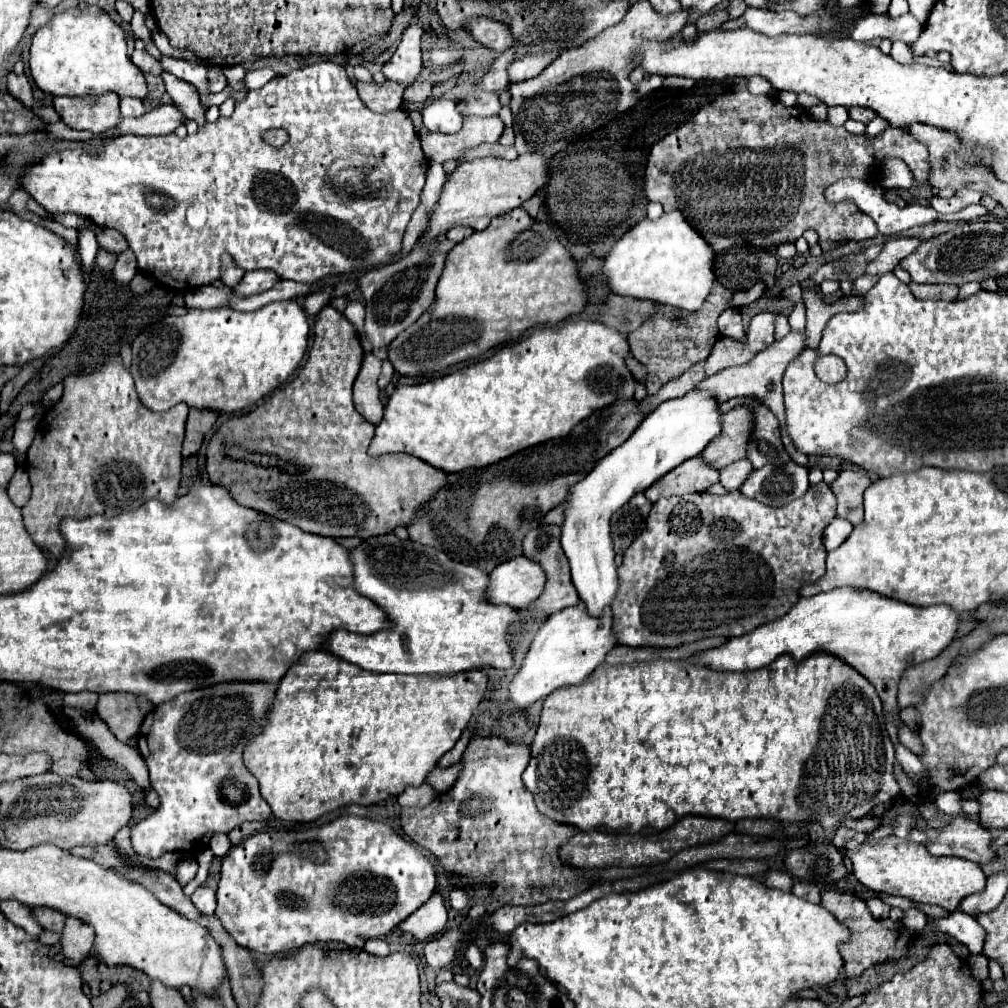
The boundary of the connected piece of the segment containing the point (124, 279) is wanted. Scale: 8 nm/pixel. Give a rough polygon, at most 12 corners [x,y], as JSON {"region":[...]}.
{"region":[[132,250],[118,256],[112,276],[118,284],[130,284],[138,272]]}

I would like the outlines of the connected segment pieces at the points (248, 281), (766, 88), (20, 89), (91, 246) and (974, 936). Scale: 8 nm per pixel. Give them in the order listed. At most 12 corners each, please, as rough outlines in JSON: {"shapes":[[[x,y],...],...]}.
{"shapes":[[[270,270],[246,272],[234,288],[240,296],[260,294],[280,278]],[[762,76],[748,78],[752,94],[772,94],[770,82]],[[10,72],[8,92],[30,108],[32,86],[26,76]],[[80,230],[78,252],[86,270],[96,266],[94,230]],[[954,910],[936,928],[980,954],[986,930],[974,916]]]}

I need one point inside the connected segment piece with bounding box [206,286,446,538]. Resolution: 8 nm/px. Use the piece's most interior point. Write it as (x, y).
(303, 458)

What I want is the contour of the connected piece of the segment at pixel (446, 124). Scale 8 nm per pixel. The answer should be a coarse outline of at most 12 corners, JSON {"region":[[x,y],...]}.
{"region":[[436,98],[424,106],[430,132],[454,134],[462,128],[456,102]]}

